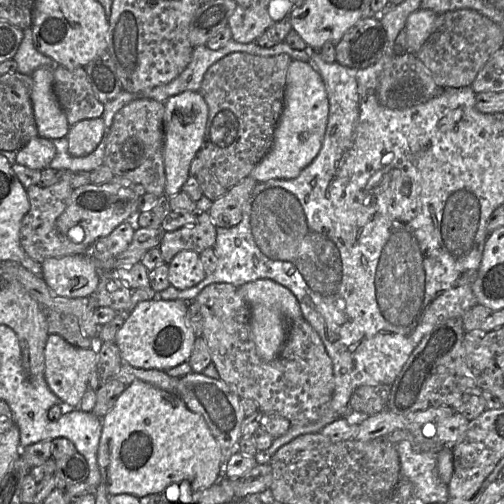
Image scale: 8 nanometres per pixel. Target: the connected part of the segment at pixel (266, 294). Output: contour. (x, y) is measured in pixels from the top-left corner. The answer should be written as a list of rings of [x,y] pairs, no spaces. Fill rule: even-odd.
[[[258,279],[239,287],[250,309],[250,329],[258,355],[265,361],[274,360],[287,338],[289,323],[302,315],[295,295],[286,287],[270,279]]]

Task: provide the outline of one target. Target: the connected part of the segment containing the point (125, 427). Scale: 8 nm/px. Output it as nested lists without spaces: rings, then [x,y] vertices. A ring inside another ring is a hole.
[[[134,381],[127,386],[102,419],[98,466],[101,482],[109,495],[145,497],[160,494],[168,486],[180,484],[202,490],[223,477],[220,450],[203,417],[190,410],[176,393],[169,393],[144,381]]]

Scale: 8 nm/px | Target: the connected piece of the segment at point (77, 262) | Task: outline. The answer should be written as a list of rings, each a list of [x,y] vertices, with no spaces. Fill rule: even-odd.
[[[86,253],[46,258],[41,267],[49,288],[66,298],[90,296],[100,281],[100,271]]]

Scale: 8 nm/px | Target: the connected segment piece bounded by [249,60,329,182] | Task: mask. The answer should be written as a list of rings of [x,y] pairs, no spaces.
[[[291,60],[286,73],[284,106],[267,154],[249,174],[257,182],[296,178],[317,156],[328,120],[329,102],[320,74],[308,63]]]

